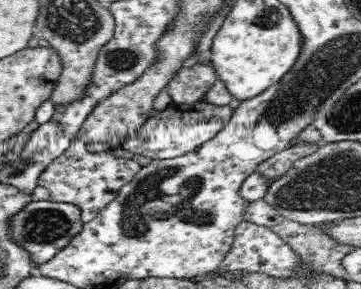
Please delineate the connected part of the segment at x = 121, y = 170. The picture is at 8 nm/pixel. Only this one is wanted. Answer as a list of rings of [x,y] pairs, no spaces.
[[[74,139],[66,151],[44,169],[38,179],[38,186],[50,191],[51,201],[76,205],[80,208],[82,222],[89,223],[98,217],[101,209],[116,200],[120,189],[132,181],[140,169],[140,165],[132,159],[114,157],[110,150],[90,152],[86,150],[84,141]]]

